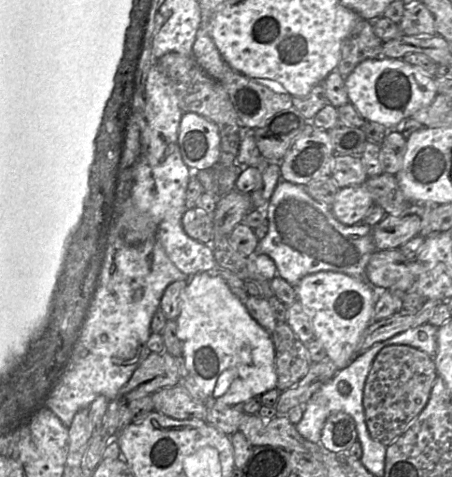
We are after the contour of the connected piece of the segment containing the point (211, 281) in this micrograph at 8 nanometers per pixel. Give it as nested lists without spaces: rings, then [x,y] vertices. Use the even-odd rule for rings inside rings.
[[[208,272],[190,276],[180,294],[176,322],[187,370],[216,403],[234,407],[276,389],[275,348],[271,334],[251,317],[222,277]]]

